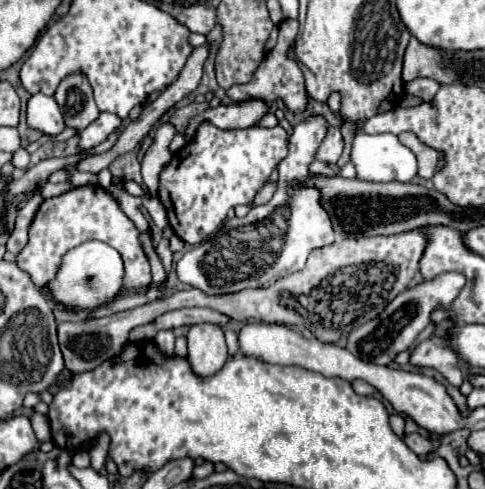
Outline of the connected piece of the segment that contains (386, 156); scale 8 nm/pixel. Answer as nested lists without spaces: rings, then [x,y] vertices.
[[[359,132],[353,140],[353,152],[351,162],[357,168],[357,178],[371,180],[371,182],[411,182],[417,176],[417,158],[415,154],[403,146],[395,134],[375,134],[369,136],[365,132]]]

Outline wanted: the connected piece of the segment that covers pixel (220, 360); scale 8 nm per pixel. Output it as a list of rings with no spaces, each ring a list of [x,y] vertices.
[[[195,324],[187,332],[187,360],[195,374],[211,376],[221,370],[227,360],[225,330],[221,324]]]

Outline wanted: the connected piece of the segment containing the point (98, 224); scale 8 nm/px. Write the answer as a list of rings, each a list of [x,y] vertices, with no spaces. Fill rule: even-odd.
[[[81,186],[73,188],[71,192],[43,200],[39,206],[31,226],[29,226],[29,242],[19,252],[17,264],[23,272],[27,272],[37,288],[45,288],[53,276],[57,276],[57,268],[61,266],[61,260],[65,252],[77,248],[79,244],[87,240],[99,240],[115,250],[119,250],[123,264],[125,264],[125,276],[121,290],[145,290],[151,284],[151,264],[147,254],[143,252],[141,244],[141,232],[137,226],[123,214],[119,204],[113,200],[111,194],[107,194],[101,186]]]

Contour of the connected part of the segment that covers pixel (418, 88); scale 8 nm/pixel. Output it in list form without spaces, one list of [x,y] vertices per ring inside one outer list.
[[[417,78],[417,80],[411,80],[411,82],[405,82],[405,92],[407,94],[413,94],[413,96],[419,96],[423,100],[431,100],[433,94],[439,90],[439,84],[431,78]]]

